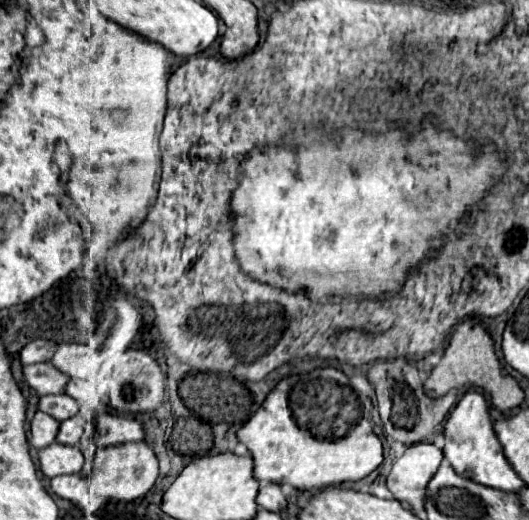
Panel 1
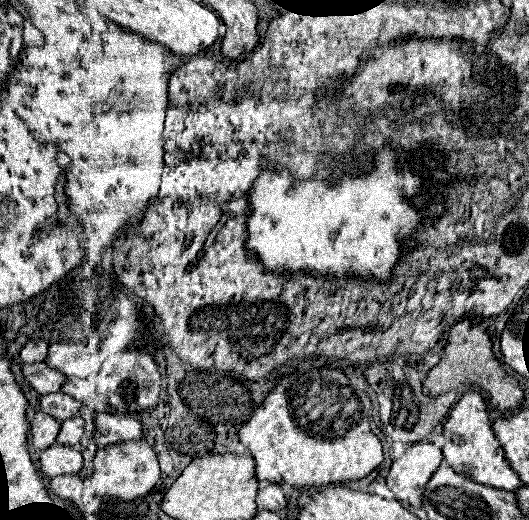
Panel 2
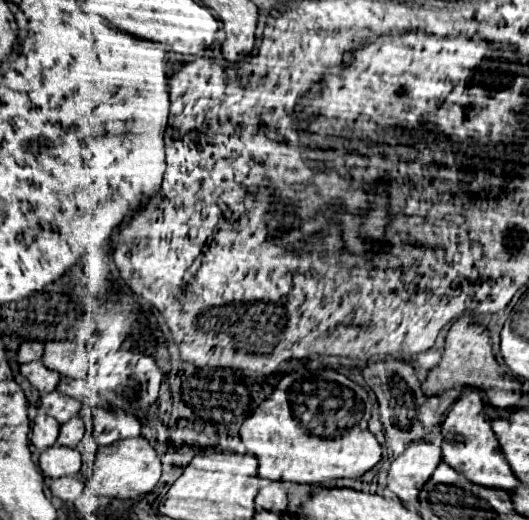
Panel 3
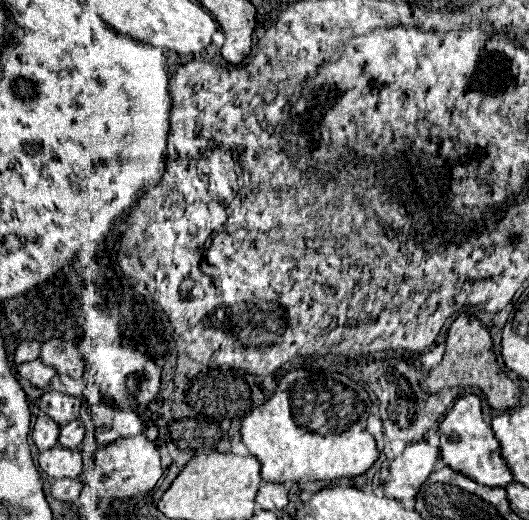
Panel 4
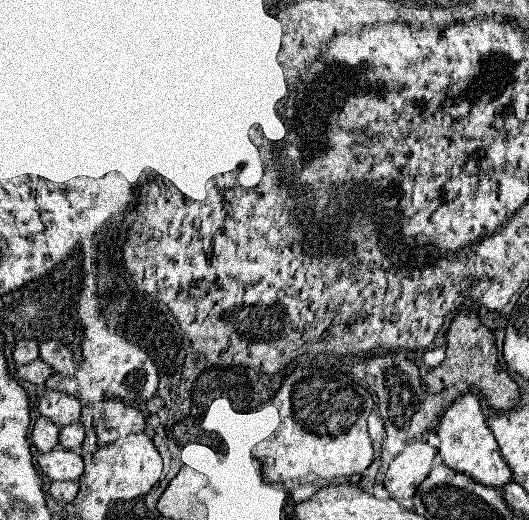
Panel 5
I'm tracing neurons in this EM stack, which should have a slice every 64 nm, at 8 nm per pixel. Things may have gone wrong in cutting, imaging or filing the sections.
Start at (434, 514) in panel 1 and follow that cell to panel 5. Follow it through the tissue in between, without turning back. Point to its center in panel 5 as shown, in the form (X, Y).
(458, 508)

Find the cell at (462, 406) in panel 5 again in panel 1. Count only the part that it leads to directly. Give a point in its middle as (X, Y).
(472, 445)

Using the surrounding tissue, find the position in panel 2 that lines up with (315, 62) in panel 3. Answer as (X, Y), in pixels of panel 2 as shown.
(315, 62)

